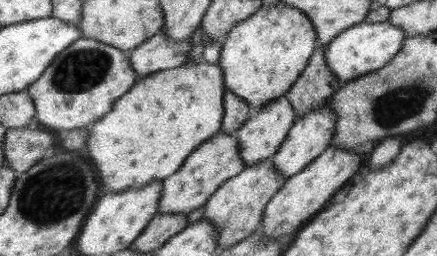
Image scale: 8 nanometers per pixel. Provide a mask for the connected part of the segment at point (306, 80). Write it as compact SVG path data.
M317 48L310 56L308 65L302 71L285 96L292 104L296 117L306 115L315 107L327 103L333 93L336 93L344 83L334 76L325 60L325 48Z

